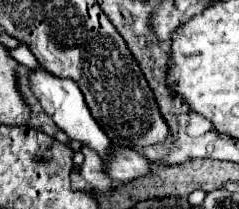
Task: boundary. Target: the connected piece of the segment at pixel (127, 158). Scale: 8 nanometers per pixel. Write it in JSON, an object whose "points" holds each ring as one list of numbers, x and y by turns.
{"points":[[123,148,123,150,117,150,111,164,105,168,105,172,117,180,117,182,131,182,131,180,137,180,137,178,143,178,147,176,147,172,151,172,151,162,131,150,131,148]]}

